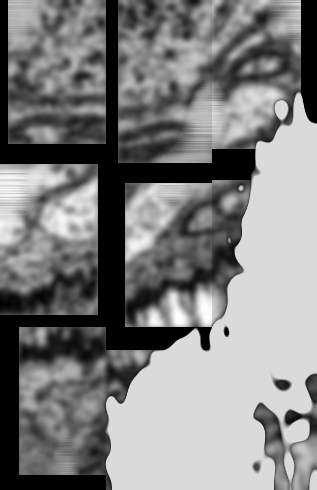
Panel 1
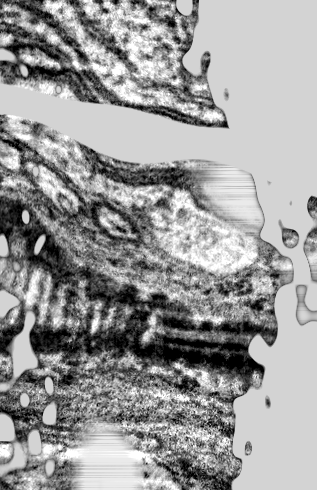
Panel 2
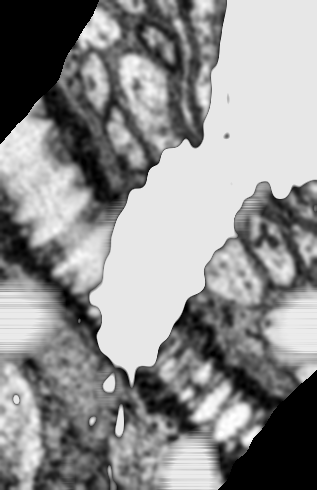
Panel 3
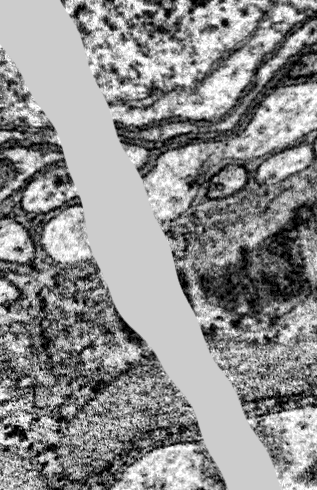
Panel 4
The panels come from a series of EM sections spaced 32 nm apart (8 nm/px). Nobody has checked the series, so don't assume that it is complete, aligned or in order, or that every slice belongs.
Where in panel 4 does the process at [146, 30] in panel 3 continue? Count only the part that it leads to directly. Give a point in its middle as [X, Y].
[314, 63]

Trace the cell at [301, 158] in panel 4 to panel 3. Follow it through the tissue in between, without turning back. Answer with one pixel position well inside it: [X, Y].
[128, 149]

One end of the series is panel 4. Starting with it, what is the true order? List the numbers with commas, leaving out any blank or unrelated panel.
4, 2, 1, 3

